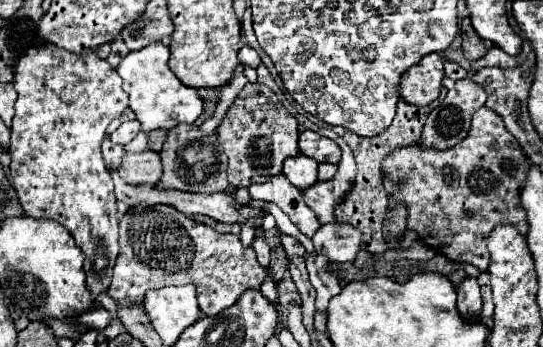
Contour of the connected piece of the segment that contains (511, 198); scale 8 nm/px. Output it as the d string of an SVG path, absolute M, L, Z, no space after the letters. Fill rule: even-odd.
M482 107L474 113L472 125L468 135L462 139L460 145L450 149L422 149L422 145L398 147L390 151L382 161L382 173L394 181L392 197L406 205L408 209L408 229L414 229L418 237L432 247L436 253L446 255L448 259L464 261L476 265L480 271L488 269L490 253L486 249L486 237L490 229L498 221L518 225L518 231L526 233L526 215L522 207L518 207L518 181L522 181L526 173L526 155L518 149L516 139L506 131L502 117ZM512 141L514 145L508 147L506 143Z

